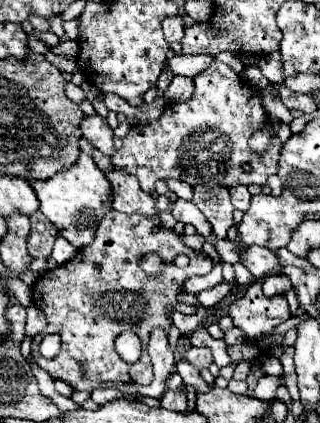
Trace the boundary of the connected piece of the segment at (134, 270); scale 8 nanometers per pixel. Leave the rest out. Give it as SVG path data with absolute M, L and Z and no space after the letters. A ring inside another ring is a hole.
M110 211L102 217L98 229L96 229L96 239L92 245L78 249L78 255L74 259L70 259L68 263L46 271L44 275L38 277L36 285L32 287L32 299L36 303L36 307L40 307L46 317L48 317L48 327L36 335L32 339L32 357L38 363L38 367L42 371L46 371L52 379L60 379L66 381L74 391L88 391L90 383L92 383L92 391L102 387L104 383L150 383L152 381L152 363L148 354L148 341L150 341L150 333L154 329L170 329L172 327L172 307L178 305L178 297L184 291L184 281L192 275L206 275L212 271L214 263L208 255L204 255L202 251L194 251L188 245L184 245L184 235L178 235L174 229L158 229L160 227L160 219L156 217L144 217L144 215L128 215L128 213L118 213L118 211ZM142 253L158 253L164 261L168 261L168 269L158 275L158 277L148 277L140 267L138 267L138 257ZM176 255L188 255L190 265L184 269L178 269L172 265L172 259ZM122 331L134 331L140 339L142 339L142 357L138 363L128 365L124 363L116 353L114 353L114 339L122 333ZM50 333L58 333L62 337L62 349L54 359L44 359L38 351L40 341L44 339L44 335Z

